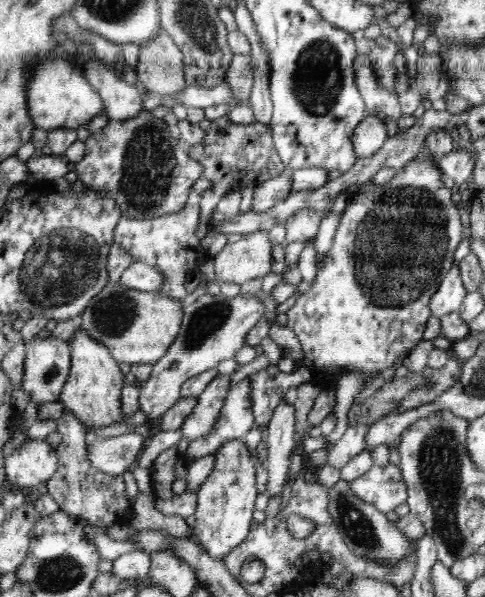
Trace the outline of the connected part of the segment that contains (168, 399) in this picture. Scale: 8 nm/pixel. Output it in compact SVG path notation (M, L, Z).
M206 293L186 307L175 342L172 342L164 357L153 364L150 378L138 386L140 411L146 413L146 425L176 404L184 382L233 358L245 346L246 334L264 317L264 312L266 309L258 296L225 298L223 295L211 296Z

